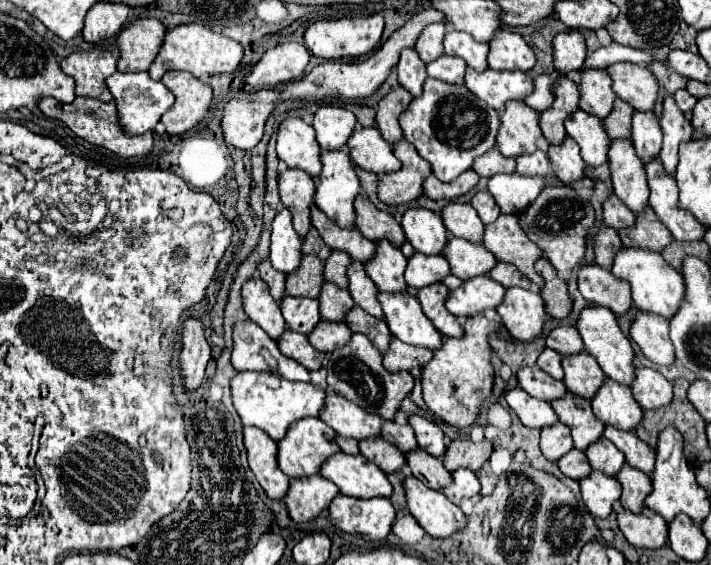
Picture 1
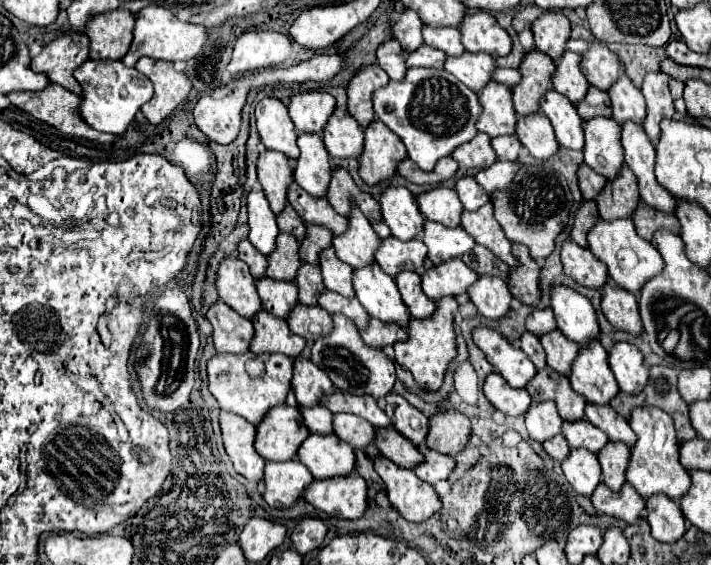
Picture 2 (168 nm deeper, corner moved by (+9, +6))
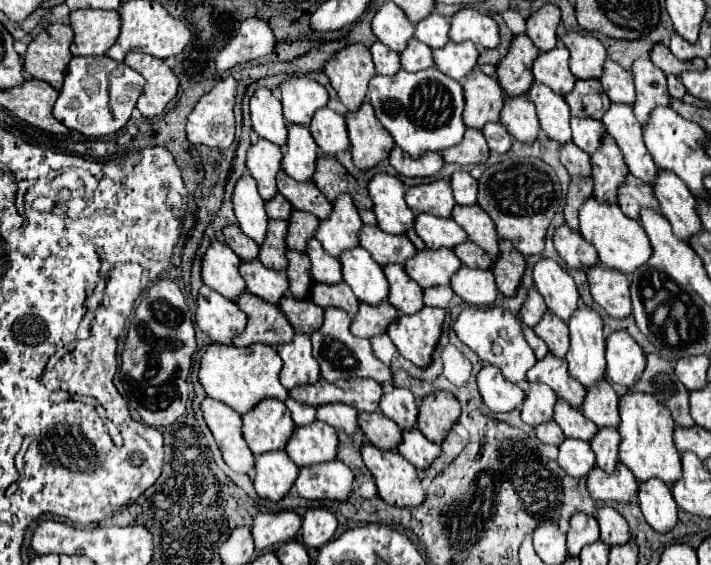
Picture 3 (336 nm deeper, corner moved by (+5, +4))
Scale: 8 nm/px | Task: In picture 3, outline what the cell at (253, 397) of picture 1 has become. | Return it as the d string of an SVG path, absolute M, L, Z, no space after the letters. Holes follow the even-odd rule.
M256 343L254 347L244 347L244 349L210 345L202 357L198 377L208 397L230 405L234 411L244 415L264 399L286 401L290 397L286 387L282 387L280 383L280 371L282 371L282 359L270 345Z

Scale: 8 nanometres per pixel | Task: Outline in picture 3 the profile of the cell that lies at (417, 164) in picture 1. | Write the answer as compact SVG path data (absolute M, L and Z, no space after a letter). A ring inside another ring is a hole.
M368 101L360 107L358 113L348 113L346 123L354 165L360 171L368 171L390 157L394 139L376 119L374 109Z

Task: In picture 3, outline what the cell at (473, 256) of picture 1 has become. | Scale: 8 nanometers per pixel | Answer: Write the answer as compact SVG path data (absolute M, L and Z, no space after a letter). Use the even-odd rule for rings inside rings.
M420 213L416 217L414 229L428 249L454 249L456 245L468 241L466 231L458 223L454 223L454 219L442 219Z

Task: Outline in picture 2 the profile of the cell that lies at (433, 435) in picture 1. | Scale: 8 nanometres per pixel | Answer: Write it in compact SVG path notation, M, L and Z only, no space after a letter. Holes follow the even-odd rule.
M388 393L384 397L386 401L386 415L390 417L392 425L414 445L422 445L426 441L428 433L428 417L420 413L416 407L412 407L402 395L398 393Z

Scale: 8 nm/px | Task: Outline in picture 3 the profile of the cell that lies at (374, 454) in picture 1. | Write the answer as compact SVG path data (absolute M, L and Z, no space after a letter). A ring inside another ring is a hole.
M330 403L326 407L318 407L318 421L324 421L332 425L336 431L354 435L358 427L358 411L342 405L342 403Z

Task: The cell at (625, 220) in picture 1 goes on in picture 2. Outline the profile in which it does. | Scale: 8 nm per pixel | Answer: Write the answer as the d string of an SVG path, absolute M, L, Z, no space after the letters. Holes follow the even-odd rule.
M586 163L578 165L576 175L578 175L578 187L580 187L580 191L582 191L582 197L586 197L586 199L590 199L590 201L592 201L592 199L602 191L602 187L606 185L606 179L604 179L602 175L594 173L594 169L590 169Z

